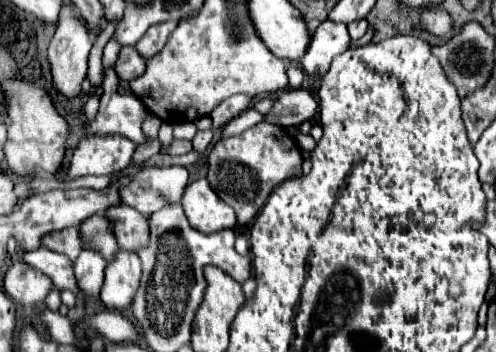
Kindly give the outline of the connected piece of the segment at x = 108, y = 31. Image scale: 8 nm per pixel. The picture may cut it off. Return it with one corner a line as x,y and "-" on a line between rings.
113,23
113,25
105,25
105,27
103,27
103,31
101,31
101,35
98,36
90,51
87,78
93,87
99,87
102,84
102,53
105,45
109,39
111,39
113,31
115,31
115,23

